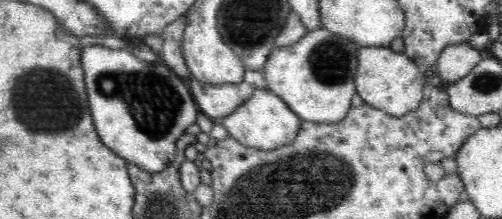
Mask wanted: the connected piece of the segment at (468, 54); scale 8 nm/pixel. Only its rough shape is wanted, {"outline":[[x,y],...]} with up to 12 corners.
{"outline":[[469,42],[445,47],[436,64],[444,86],[483,60]]}

